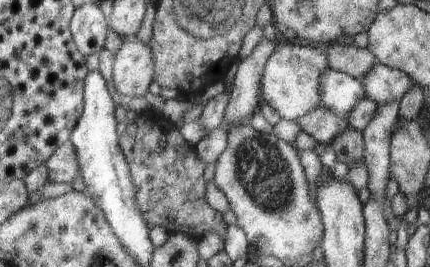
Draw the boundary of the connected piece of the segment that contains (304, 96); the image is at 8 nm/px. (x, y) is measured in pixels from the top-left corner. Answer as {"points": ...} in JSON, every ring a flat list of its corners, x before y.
{"points":[[278,42,261,75,260,96,262,102,274,108,280,118,296,121,320,104,320,74,328,68,325,50,303,50,291,42]]}

